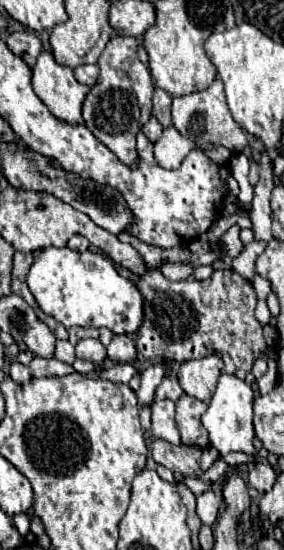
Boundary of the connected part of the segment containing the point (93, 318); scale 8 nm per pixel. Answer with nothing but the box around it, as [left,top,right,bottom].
[27,247,143,335]

